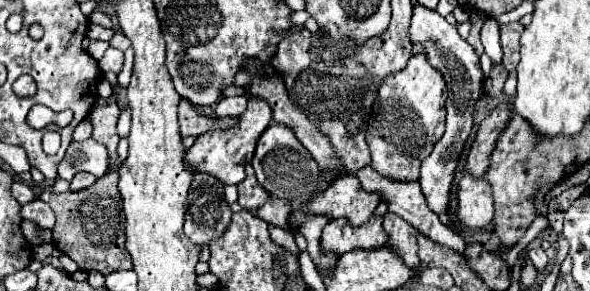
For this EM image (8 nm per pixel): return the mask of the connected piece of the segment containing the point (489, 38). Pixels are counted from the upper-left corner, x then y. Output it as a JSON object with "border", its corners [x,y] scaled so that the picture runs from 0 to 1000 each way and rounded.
{"border":[[[825,58],[822,65],[814,131],[820,179],[834,203],[837,220],[847,220],[853,192],[846,120],[847,82],[832,62]]]}

